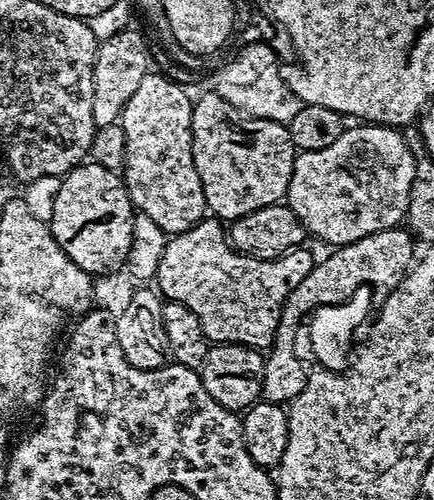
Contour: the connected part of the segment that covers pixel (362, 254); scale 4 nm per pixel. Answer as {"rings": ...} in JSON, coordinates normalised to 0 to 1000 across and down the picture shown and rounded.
{"rings":[[[938,454],[892,456],[871,468],[825,476],[825,484],[767,494],[758,502],[765,506],[749,520],[730,518],[721,526],[714,548],[705,548],[705,556],[696,556],[696,564],[677,572],[668,596],[659,596],[636,664],[627,670],[627,694],[615,698],[608,724],[606,798],[627,808],[661,810],[687,788],[696,788],[710,762],[712,738],[700,736],[698,724],[673,698],[682,688],[682,670],[689,664],[694,670],[696,650],[728,616],[795,606],[827,574],[855,570],[878,594],[899,590],[929,564],[954,526],[949,484],[954,486],[954,472]]]}

